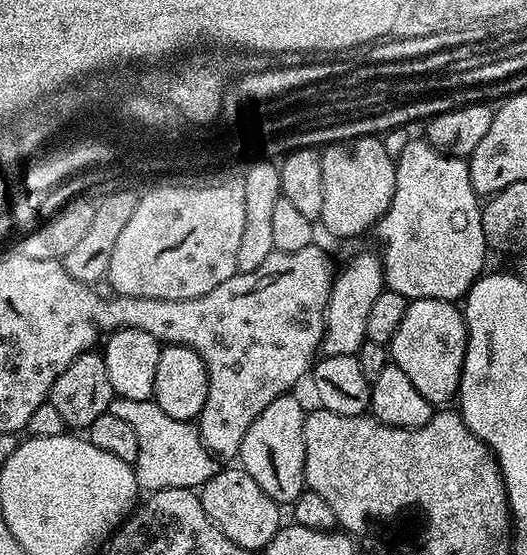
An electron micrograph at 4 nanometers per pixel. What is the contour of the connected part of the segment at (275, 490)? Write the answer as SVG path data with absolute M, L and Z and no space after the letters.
M295 395L279 396L274 398L274 402L270 402L270 406L266 406L266 410L262 410L262 414L258 414L258 418L254 418L254 422L250 422L250 426L246 430L246 438L242 438L242 446L238 457L239 467L246 470L246 474L250 474L250 478L254 478L254 482L258 482L258 486L262 486L262 490L266 490L266 494L270 494L270 498L276 501L281 506L291 505L293 500L296 500L306 490L304 482L304 467L306 466L306 442L304 441L304 417L306 408L303 408L298 401L295 400Z

